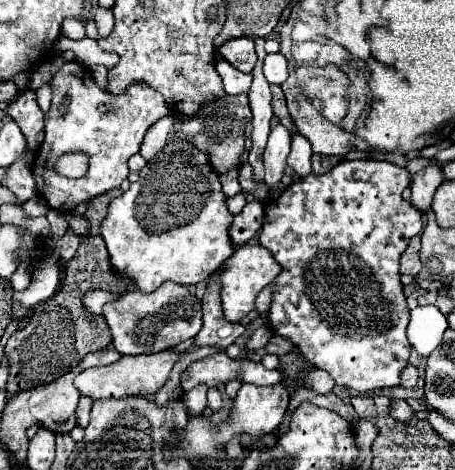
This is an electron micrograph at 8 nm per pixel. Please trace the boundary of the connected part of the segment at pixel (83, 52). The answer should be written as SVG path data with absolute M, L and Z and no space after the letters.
M60 36L58 42L56 42L56 48L62 50L62 52L72 50L72 52L76 54L76 60L78 60L80 64L88 66L88 68L94 68L94 66L102 64L102 66L106 66L106 68L110 70L110 68L114 68L114 66L118 64L118 54L102 50L102 48L98 46L98 42L92 40L92 38L84 38L84 40L80 40L80 42L72 42L72 40L68 40L66 36Z

